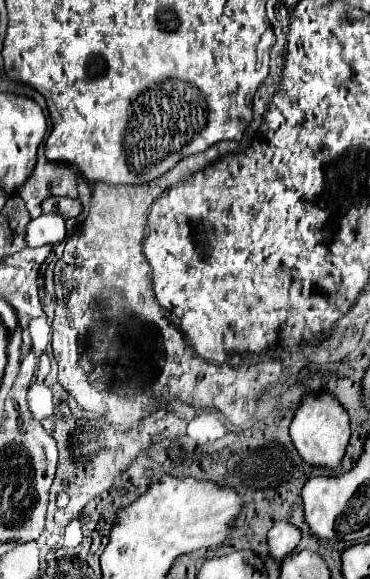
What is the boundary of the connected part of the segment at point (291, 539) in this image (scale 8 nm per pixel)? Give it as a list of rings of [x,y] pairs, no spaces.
[[[278,522],[268,532],[266,542],[268,542],[268,554],[270,554],[270,558],[276,560],[276,562],[282,562],[298,546],[298,542],[300,542],[300,530],[296,526],[292,526],[290,522]]]

